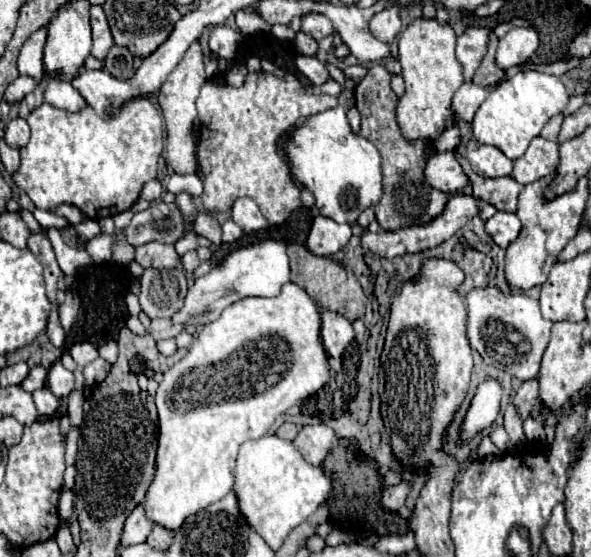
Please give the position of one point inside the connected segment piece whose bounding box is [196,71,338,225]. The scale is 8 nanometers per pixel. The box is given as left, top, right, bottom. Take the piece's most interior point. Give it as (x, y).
(238, 154)

